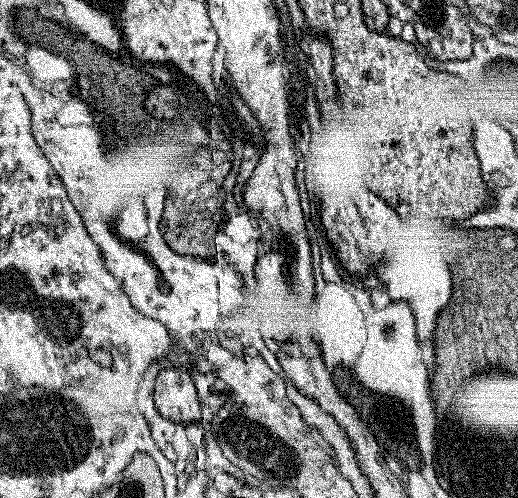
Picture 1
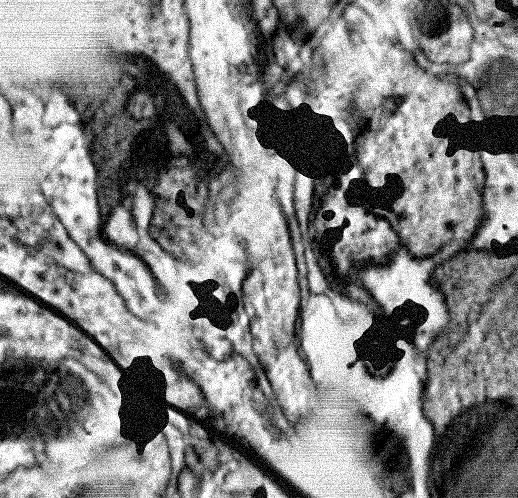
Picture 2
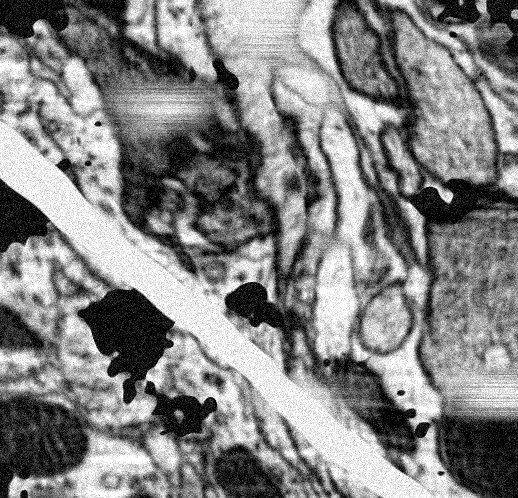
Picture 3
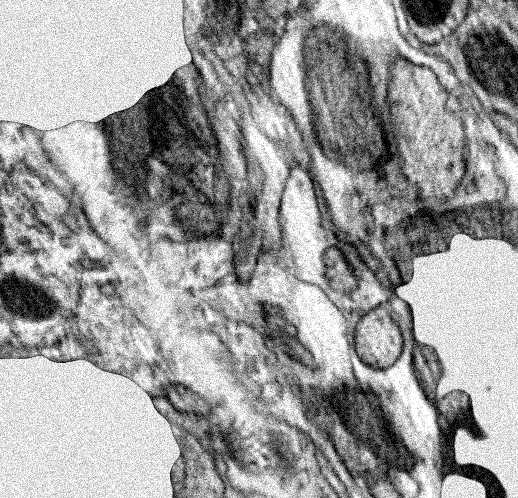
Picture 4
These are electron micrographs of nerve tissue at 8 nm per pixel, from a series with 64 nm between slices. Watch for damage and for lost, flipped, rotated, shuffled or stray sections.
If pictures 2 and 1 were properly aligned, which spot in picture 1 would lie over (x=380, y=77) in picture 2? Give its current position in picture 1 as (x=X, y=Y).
(x=385, y=71)

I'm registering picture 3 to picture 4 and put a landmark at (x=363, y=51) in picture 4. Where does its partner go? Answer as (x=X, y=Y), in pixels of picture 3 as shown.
(x=381, y=15)

